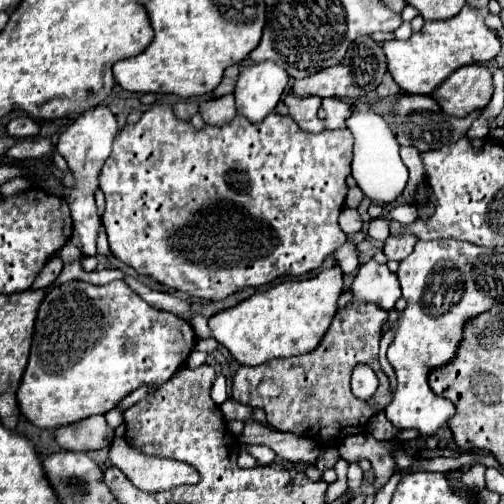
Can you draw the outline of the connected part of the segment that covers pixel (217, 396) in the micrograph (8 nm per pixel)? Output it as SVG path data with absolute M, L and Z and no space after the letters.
M222 374L216 376L216 380L212 384L212 400L214 400L216 406L220 406L220 404L224 404L228 400L228 394L226 394L226 378Z

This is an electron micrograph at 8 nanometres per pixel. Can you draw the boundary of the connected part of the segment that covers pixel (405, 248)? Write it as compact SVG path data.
M388 236L384 244L384 254L388 260L404 260L414 250L416 238L414 236Z

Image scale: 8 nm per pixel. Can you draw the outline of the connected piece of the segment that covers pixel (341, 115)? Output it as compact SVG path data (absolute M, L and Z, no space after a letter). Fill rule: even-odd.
M324 98L322 108L326 110L326 128L344 128L344 120L352 114L350 104L340 98Z

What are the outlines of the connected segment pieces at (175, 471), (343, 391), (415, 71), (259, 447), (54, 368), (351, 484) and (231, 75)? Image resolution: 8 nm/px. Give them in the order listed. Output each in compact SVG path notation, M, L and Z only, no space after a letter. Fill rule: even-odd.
M114 438L110 446L110 462L118 466L128 480L146 492L170 490L180 484L196 484L200 476L184 462L152 458L126 444L124 438Z
M348 304L336 312L328 332L314 352L270 360L256 368L240 366L232 382L232 398L252 408L262 408L272 428L306 436L316 442L334 440L334 436L342 440L348 434L366 432L366 422L370 416L384 410L392 400L388 376L378 364L378 342L386 320L388 312L376 304ZM358 362L370 364L380 380L376 396L368 402L358 400L350 392L350 372Z
M468 4L460 10L458 16L440 20L440 22L424 22L422 30L412 34L408 40L388 40L380 42L386 58L388 70L394 82L406 94L430 94L442 80L446 80L456 68L466 64L484 64L492 60L500 52L500 38L486 26L486 10L470 8Z
M240 444L242 450L246 450L248 454L252 454L262 466L268 466L272 460L274 460L274 450L270 446L264 446L264 444Z
M124 280L104 286L66 282L40 304L30 360L16 392L20 412L38 428L106 414L136 388L168 382L194 346L196 334L184 318L152 308Z
M350 462L350 466L348 466L348 488L358 490L358 486L362 484L362 476L364 476L364 472L358 466L358 462Z
M238 64L230 66L224 76L222 76L222 82L218 84L218 88L212 92L212 96L224 96L224 94L232 94L234 92L234 84L236 84L236 76L238 76Z

